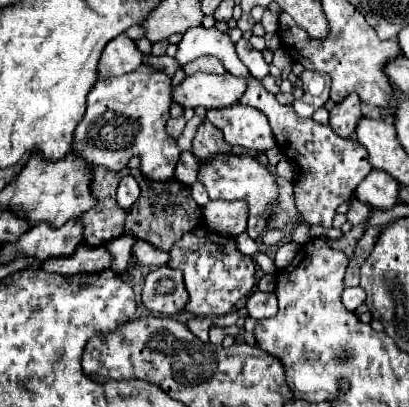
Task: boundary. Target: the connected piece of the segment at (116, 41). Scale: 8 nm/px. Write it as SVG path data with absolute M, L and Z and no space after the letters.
M119 34L105 46L97 64L97 74L99 78L111 78L135 72L141 66L141 60L143 54L137 50L135 42L125 34Z

